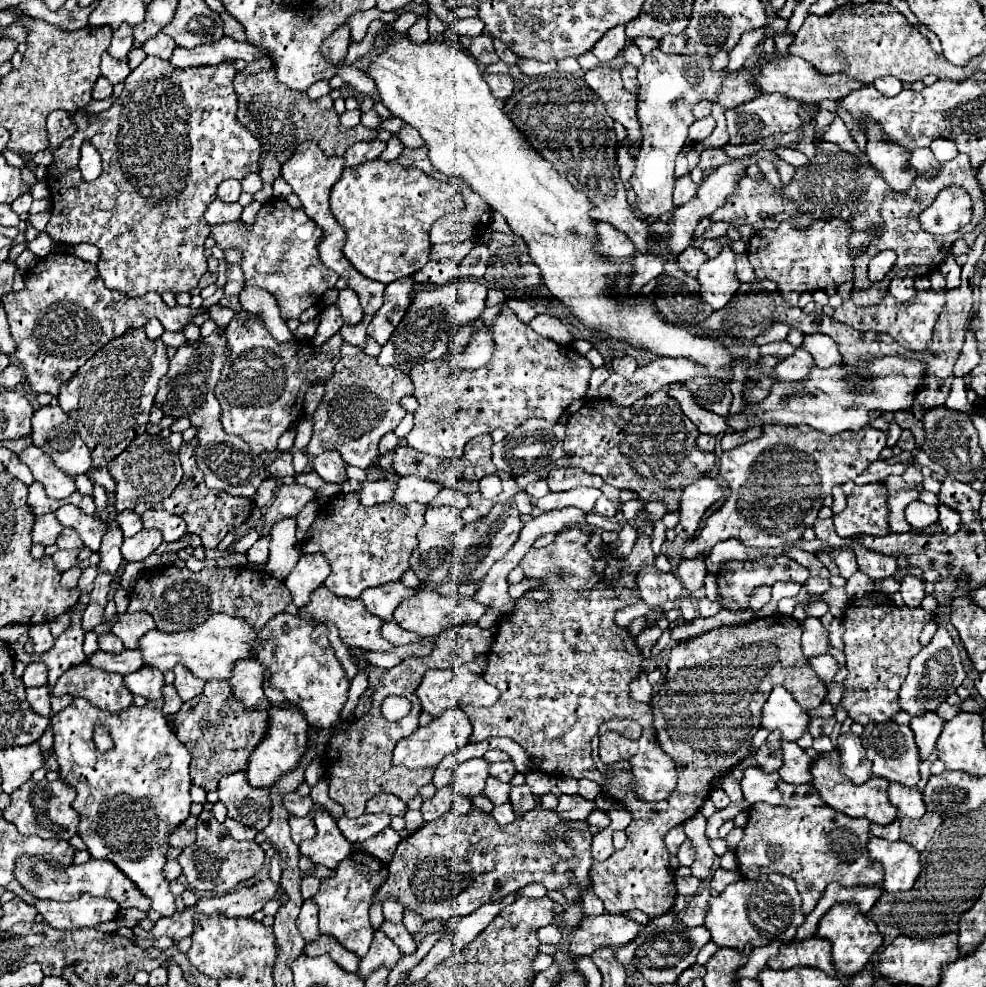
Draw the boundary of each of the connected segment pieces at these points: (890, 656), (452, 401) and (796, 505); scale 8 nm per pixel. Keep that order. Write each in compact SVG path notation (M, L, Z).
M872 592L864 598L852 600L844 614L844 654L848 676L842 682L844 692L840 706L848 712L854 722L886 722L896 716L898 710L898 690L908 674L908 662L920 652L920 632L924 624L932 618L930 612L922 608L898 608L890 604L888 594Z
M492 306L482 312L478 320L488 322L494 328L494 342L496 342L496 352L492 356L492 362L486 368L480 370L462 370L456 366L456 362L442 364L440 360L434 362L424 362L416 364L410 368L410 378L414 382L414 398L418 400L418 410L414 412L414 428L406 436L408 446L436 456L436 458L448 458L456 460L462 456L464 446L470 438L480 436L480 434L490 434L496 428L502 428L506 432L514 432L516 426L520 426L524 420L538 416L548 422L558 422L562 412L574 402L584 398L592 364L578 354L570 346L561 346L552 340L543 338L534 332L528 324L520 322L518 316L508 308L508 306Z
M764 424L762 436L758 440L752 440L748 444L742 444L740 448L722 454L718 476L728 486L728 498L712 516L704 520L702 532L696 538L688 540L682 556L684 558L708 556L716 542L728 538L738 538L746 546L778 546L788 540L802 538L802 532L816 522L818 510L822 508L824 498L830 496L832 488L848 480L854 480L858 474L862 474L874 460L878 460L884 446L886 446L886 434L872 426L828 436L808 426Z

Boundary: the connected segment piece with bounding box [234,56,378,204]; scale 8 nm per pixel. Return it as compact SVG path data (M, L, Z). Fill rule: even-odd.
M268 56L248 62L246 68L236 74L234 90L238 96L238 122L248 128L262 144L258 174L264 182L264 190L254 194L254 198L262 204L272 198L272 182L278 178L282 164L296 154L298 144L316 142L326 152L326 156L344 156L352 144L374 140L378 134L376 130L368 130L362 124L356 128L342 128L340 116L336 114L330 96L310 100L306 92L292 92L276 80Z

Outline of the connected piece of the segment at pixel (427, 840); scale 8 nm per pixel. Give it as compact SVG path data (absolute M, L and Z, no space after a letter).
M538 806L508 826L500 826L492 814L478 808L466 816L448 810L398 844L392 862L388 864L390 876L378 892L378 900L384 902L394 898L424 920L440 922L448 922L454 916L466 916L476 908L516 894L522 886L534 882L542 884L546 890L556 890L564 894L568 902L574 902L580 898L580 886L586 888L590 884L592 834L586 830L586 822L572 824L566 838L576 856L566 862L546 844L546 834L554 838L552 828L558 820L560 816L556 812Z

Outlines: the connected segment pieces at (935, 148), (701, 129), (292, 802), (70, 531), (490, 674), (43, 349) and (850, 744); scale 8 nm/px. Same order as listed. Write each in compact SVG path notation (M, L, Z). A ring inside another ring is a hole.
M940 138L940 140L934 140L930 144L930 150L934 152L938 162L946 162L946 160L952 160L956 156L956 142L948 140L948 138Z
M706 116L702 120L694 120L694 124L688 128L688 140L704 140L706 136L710 136L714 126L716 126L716 122L712 116Z
M290 792L284 796L284 808L290 812L290 814L296 814L296 816L306 816L312 812L312 806L314 802L308 798L308 796L300 796L296 792Z
M64 528L64 530L60 532L58 540L56 540L56 546L58 546L60 550L62 550L62 548L74 550L74 548L80 548L80 546L82 546L82 540L80 540L80 536L76 534L74 528Z
M570 528L562 534L556 534L554 542L546 548L530 548L528 554L522 558L520 568L526 572L526 576L542 582L540 586L546 588L550 600L538 602L522 596L514 600L514 610L500 618L496 638L488 652L488 666L484 674L484 680L488 684L500 688L500 700L496 706L484 710L482 714L478 710L470 710L468 718L474 728L470 742L482 742L488 736L508 736L528 752L534 770L546 774L560 772L576 780L588 778L604 786L610 782L610 778L602 778L602 774L596 772L594 760L590 758L592 736L598 734L602 722L608 722L612 718L642 716L650 712L648 704L632 700L628 690L628 684L642 674L644 658L636 644L638 636L632 634L630 628L620 628L614 622L614 616L624 606L644 602L640 598L636 576L642 564L654 564L654 552L650 548L650 538L646 534L638 534L632 552L626 558L592 558L586 548L590 536L590 532Z
M50 252L38 260L26 274L22 292L10 292L2 298L8 314L10 334L16 342L14 356L24 366L26 382L34 392L58 394L58 386L68 380L80 364L92 358L114 338L128 328L140 328L150 318L158 318L166 330L182 330L194 316L208 312L208 308L174 306L168 308L160 294L150 292L142 298L128 298L116 290L108 290L98 276L96 264L84 262L70 252Z
M842 734L836 748L840 752L840 770L844 776L854 784L864 784L872 778L872 762L864 756L864 746L858 734Z

